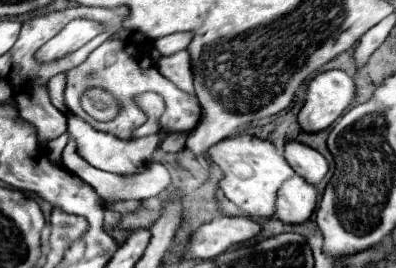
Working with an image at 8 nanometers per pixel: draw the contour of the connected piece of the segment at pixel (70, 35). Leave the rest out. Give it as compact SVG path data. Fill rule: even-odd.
M72 20L70 24L66 24L62 28L62 32L54 38L50 38L42 50L36 52L36 60L40 64L52 62L52 60L60 60L72 52L76 52L78 48L82 48L84 44L88 44L94 36L104 32L104 24L94 22L94 20Z

